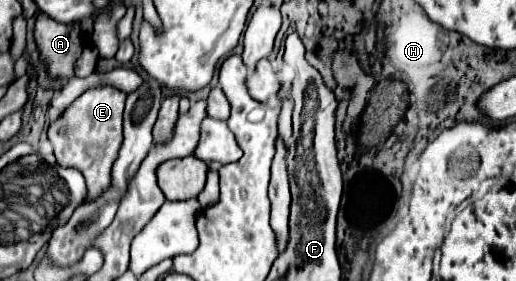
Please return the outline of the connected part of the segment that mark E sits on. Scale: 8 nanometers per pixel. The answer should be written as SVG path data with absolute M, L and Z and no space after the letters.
M95 86L85 90L67 112L55 120L47 134L55 148L55 158L59 166L77 168L83 172L89 184L89 198L95 198L109 186L111 166L123 142L123 112L127 94L115 86Z

